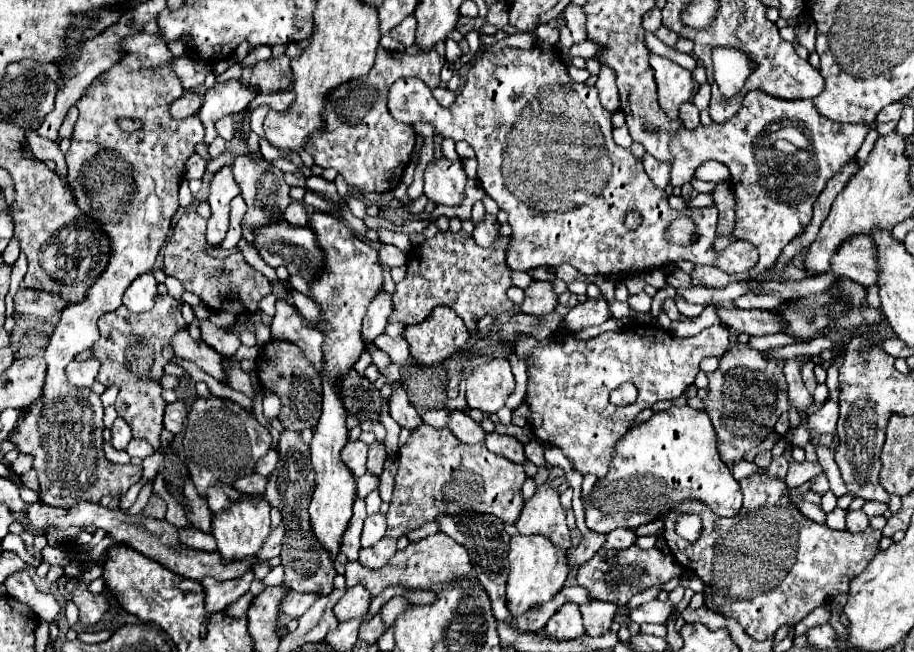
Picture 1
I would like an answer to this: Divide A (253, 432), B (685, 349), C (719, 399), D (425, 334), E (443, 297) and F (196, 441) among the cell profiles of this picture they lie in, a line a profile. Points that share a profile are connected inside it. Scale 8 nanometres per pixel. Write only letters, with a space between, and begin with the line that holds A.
A F
B
C
D
E

